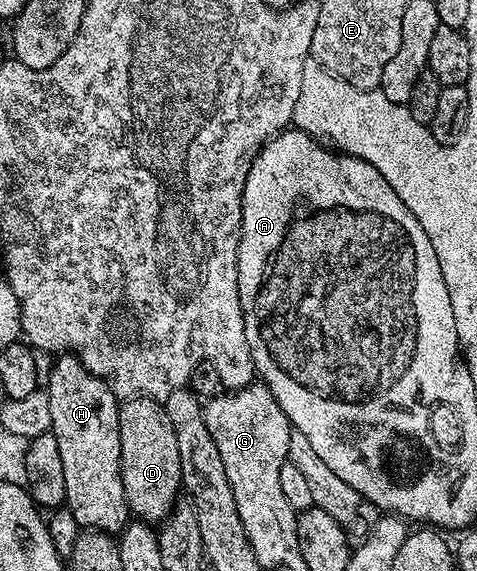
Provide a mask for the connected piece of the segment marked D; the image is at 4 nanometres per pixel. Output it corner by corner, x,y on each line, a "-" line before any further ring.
134,397
120,404
120,473
128,511
137,521
159,525
168,519
182,492
178,434
170,426
163,403
149,397

